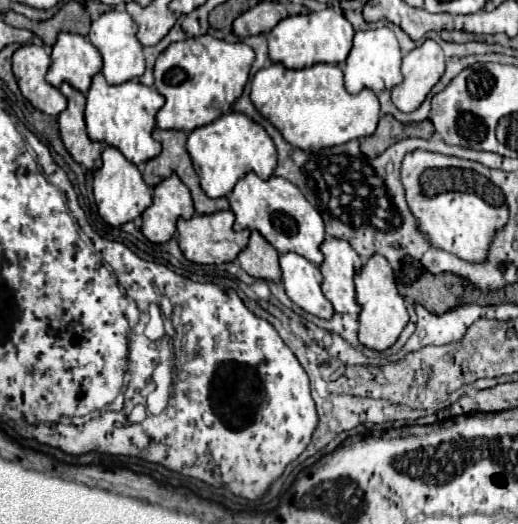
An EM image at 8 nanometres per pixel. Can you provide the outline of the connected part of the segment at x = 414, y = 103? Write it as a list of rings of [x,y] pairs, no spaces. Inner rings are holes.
[[[427,39],[423,45],[415,47],[403,57],[401,65],[403,83],[393,87],[391,99],[393,105],[405,113],[419,109],[433,85],[445,73],[445,55],[441,47]]]

